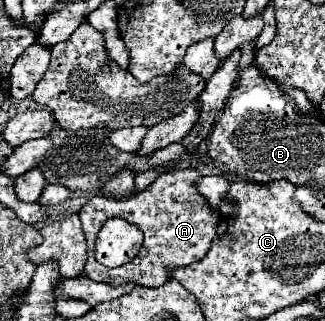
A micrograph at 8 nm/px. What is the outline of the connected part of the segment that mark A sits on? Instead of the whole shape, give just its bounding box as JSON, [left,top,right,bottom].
[79,168,219,286]

